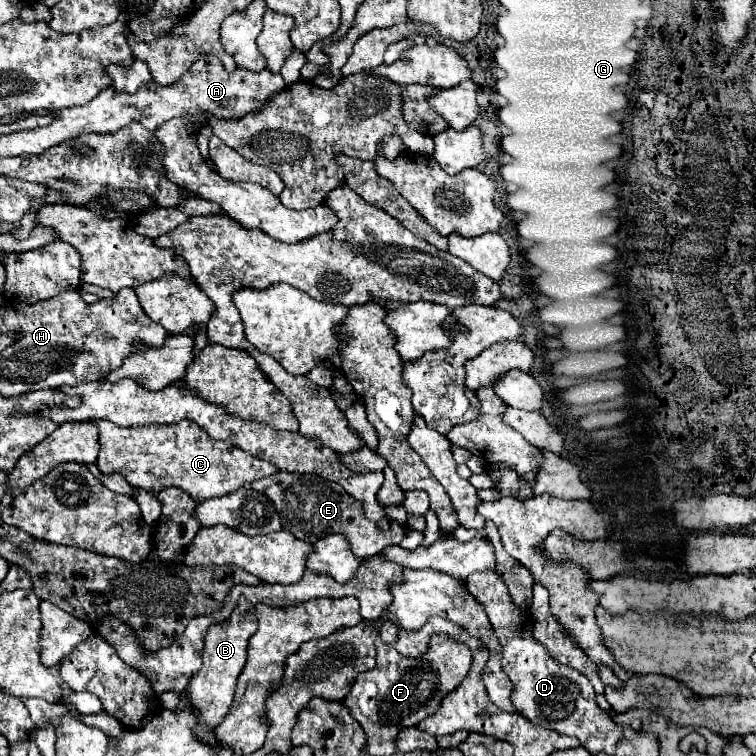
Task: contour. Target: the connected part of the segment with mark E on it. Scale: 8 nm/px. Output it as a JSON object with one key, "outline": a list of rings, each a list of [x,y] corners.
{"outline":[[[277,472],[273,476],[267,476],[265,480],[255,480],[251,484],[253,490],[265,492],[273,502],[275,508],[283,514],[283,528],[289,530],[293,536],[315,542],[329,534],[341,534],[347,538],[351,552],[357,558],[371,558],[379,554],[385,546],[399,544],[405,536],[405,528],[395,520],[383,520],[379,524],[369,522],[363,516],[363,508],[359,500],[353,500],[339,484],[323,480],[319,476],[307,476],[307,474],[289,474],[289,472]]]}

